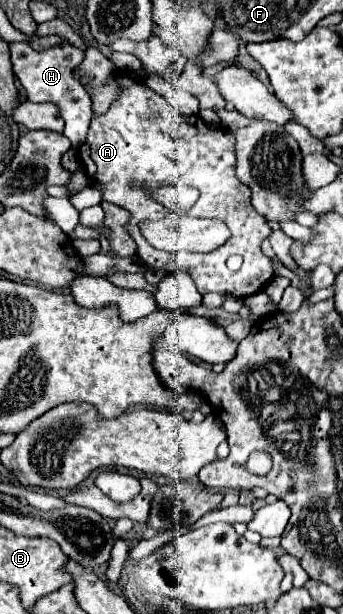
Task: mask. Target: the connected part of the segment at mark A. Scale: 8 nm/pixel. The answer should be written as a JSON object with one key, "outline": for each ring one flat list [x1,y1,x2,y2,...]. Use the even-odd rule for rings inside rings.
{"outline":[[121,70,115,76,115,82,119,84,119,94,105,114,95,114,91,118,87,140,79,146,79,156,87,176,103,184,103,200,119,204,131,212,129,230,137,242,137,256,149,268,185,268,195,280,199,294,225,292,243,298,259,292,273,278,271,260,259,248,271,234,271,228,267,226,267,220,253,210,251,190,235,176,235,138,229,130,207,126,199,116,181,116,177,110,169,108,163,96,147,88,145,80,133,76,129,70],[163,184,197,186,201,192,201,204,193,206,193,216,225,222,231,230,231,238,213,252,189,254,189,266,177,266,175,254,153,248,143,238,139,222,165,218,169,210,151,200,139,186,157,188],[231,254,243,256,239,272,231,272,225,266,225,260]]}

